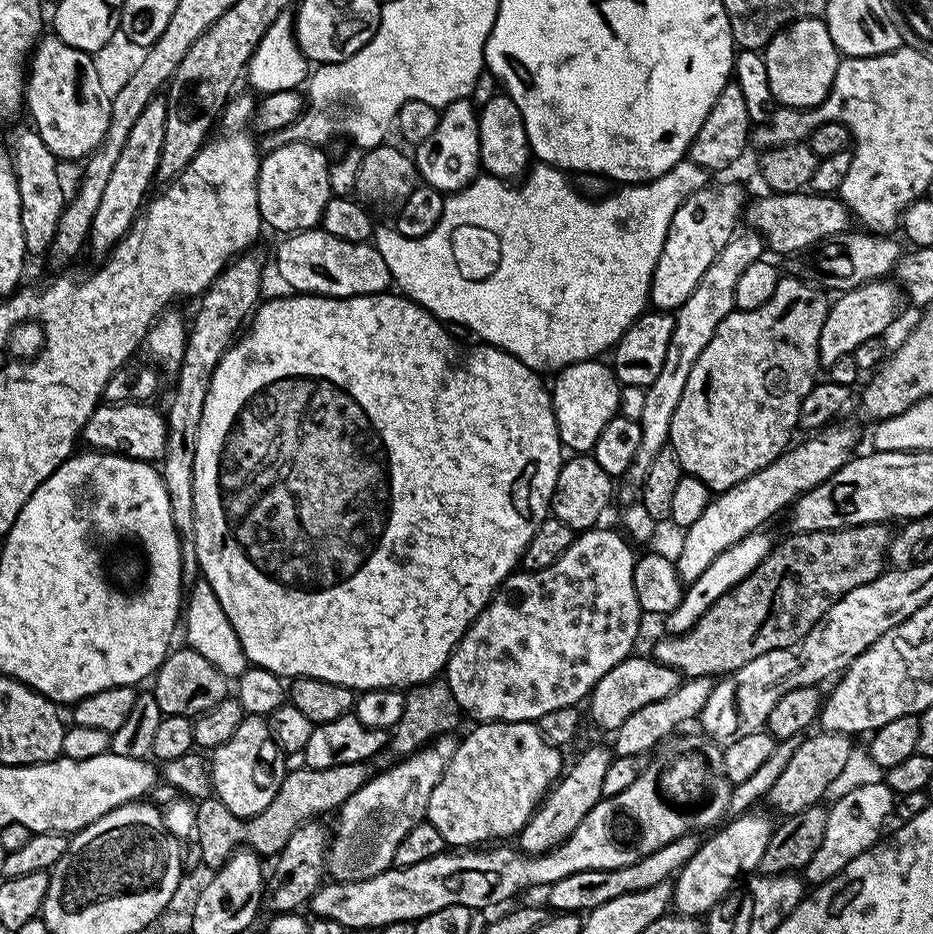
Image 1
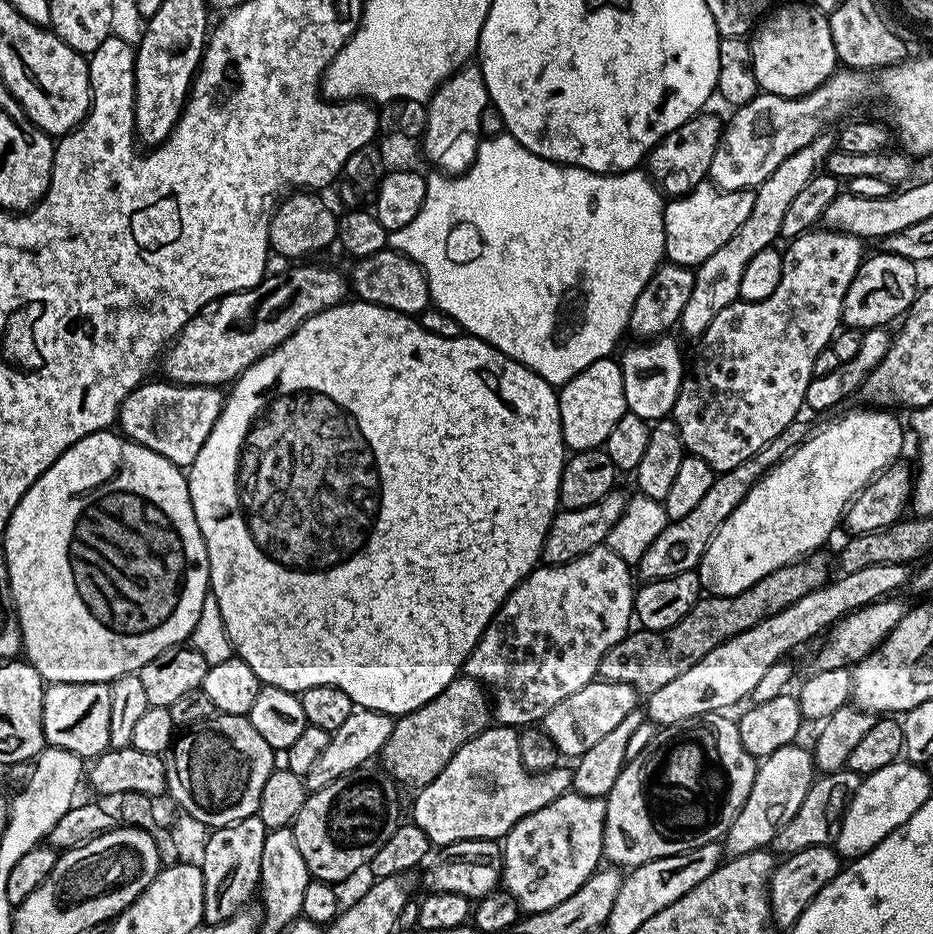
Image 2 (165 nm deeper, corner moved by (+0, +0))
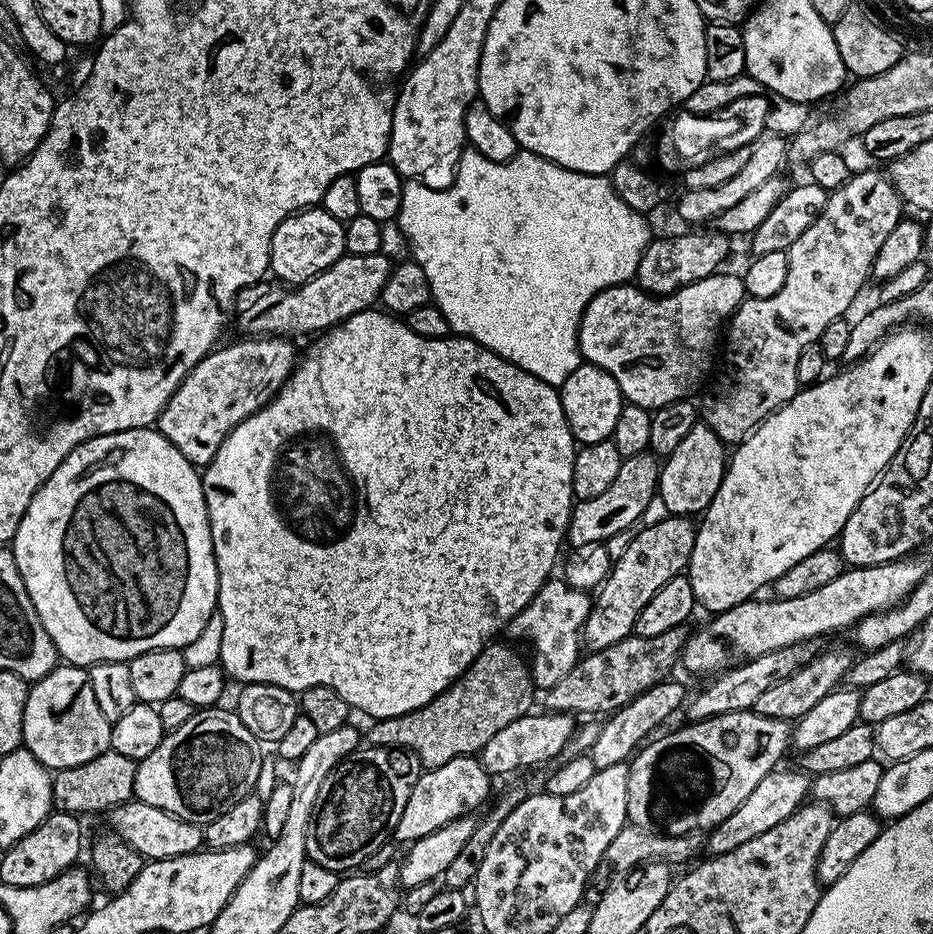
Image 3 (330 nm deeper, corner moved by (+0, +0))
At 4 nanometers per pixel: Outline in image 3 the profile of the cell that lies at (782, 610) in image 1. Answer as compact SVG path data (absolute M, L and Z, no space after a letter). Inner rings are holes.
M681 626L666 630L666 634L633 634L622 642L614 642L614 646L589 651L581 655L570 674L558 678L558 682L554 682L554 686L550 686L543 693L543 707L549 712L567 712L584 716L582 718L596 718L599 712L616 712L634 698L638 698L638 694L650 690L650 686L660 684L673 675L672 667L677 667L689 635L689 629Z

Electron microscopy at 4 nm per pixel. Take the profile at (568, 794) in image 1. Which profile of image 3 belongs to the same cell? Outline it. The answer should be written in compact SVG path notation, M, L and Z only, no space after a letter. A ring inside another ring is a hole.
M669 678L660 684L650 686L650 690L638 694L638 698L634 698L626 706L611 713L605 719L608 721L600 724L598 738L594 738L594 746L590 749L594 766L598 769L625 763L645 743L646 738L651 737L657 731L655 728L667 716L674 715L679 708L681 711L685 700L683 686L676 681L676 678Z

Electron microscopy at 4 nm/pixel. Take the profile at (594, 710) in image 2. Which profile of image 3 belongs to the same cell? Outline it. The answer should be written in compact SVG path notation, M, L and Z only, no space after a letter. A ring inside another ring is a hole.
M531 712L515 719L486 742L480 761L489 775L508 774L518 768L542 764L563 753L576 729L576 720L567 712Z

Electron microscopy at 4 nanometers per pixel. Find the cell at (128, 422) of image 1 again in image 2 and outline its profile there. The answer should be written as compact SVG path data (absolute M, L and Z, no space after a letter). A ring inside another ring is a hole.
M163 383L139 384L122 402L118 428L135 444L154 450L154 454L162 454L162 458L166 458L175 468L187 470L191 468L194 458L198 458L198 450L202 450L206 438L210 438L214 422L218 422L225 393L216 386Z

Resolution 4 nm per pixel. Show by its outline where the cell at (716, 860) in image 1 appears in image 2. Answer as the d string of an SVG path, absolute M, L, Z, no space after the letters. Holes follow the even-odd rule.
M793 742L782 746L757 763L754 786L750 786L750 794L742 810L722 840L722 847L729 857L767 849L778 830L782 830L782 826L794 818L798 806L802 806L802 798L806 798L806 790L810 790L814 779L814 761L811 751L807 747L799 748L798 745Z

